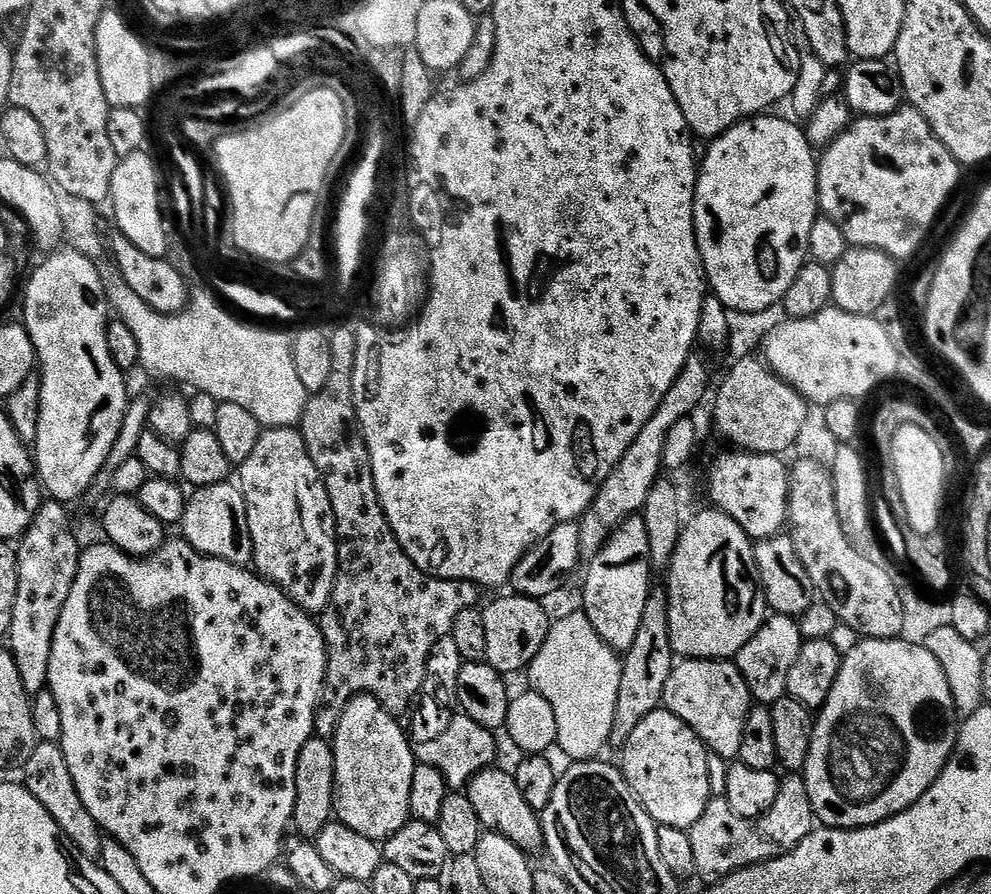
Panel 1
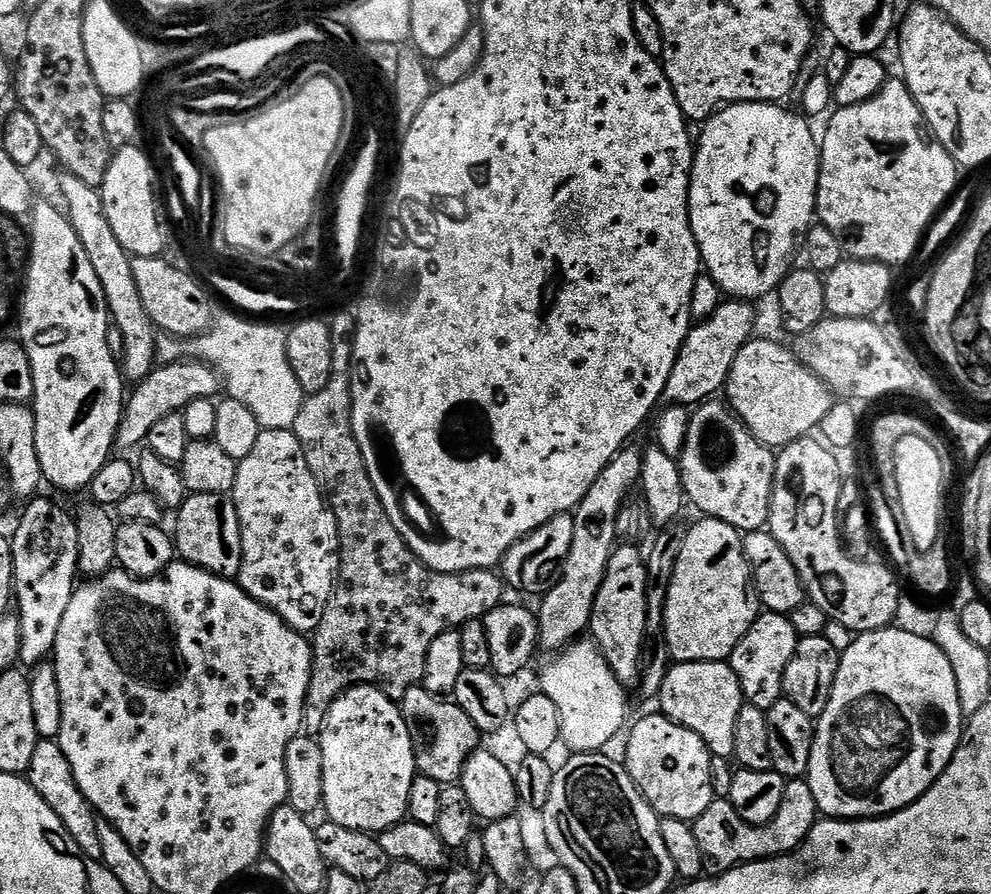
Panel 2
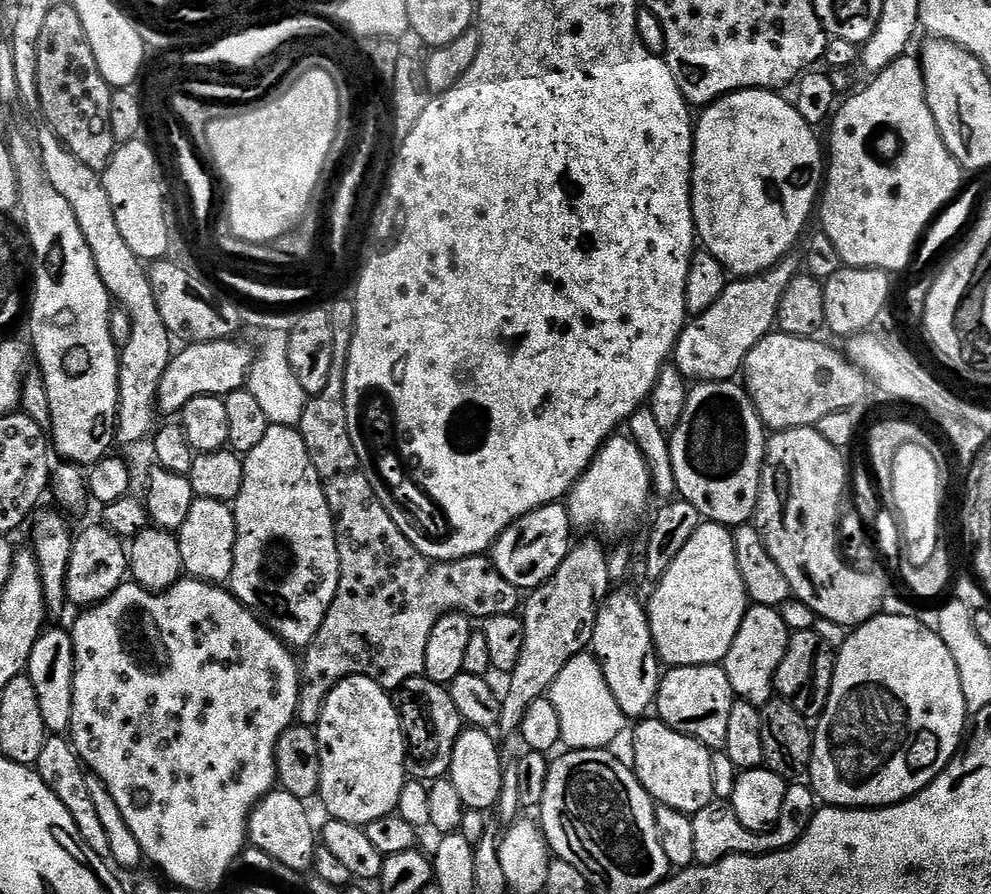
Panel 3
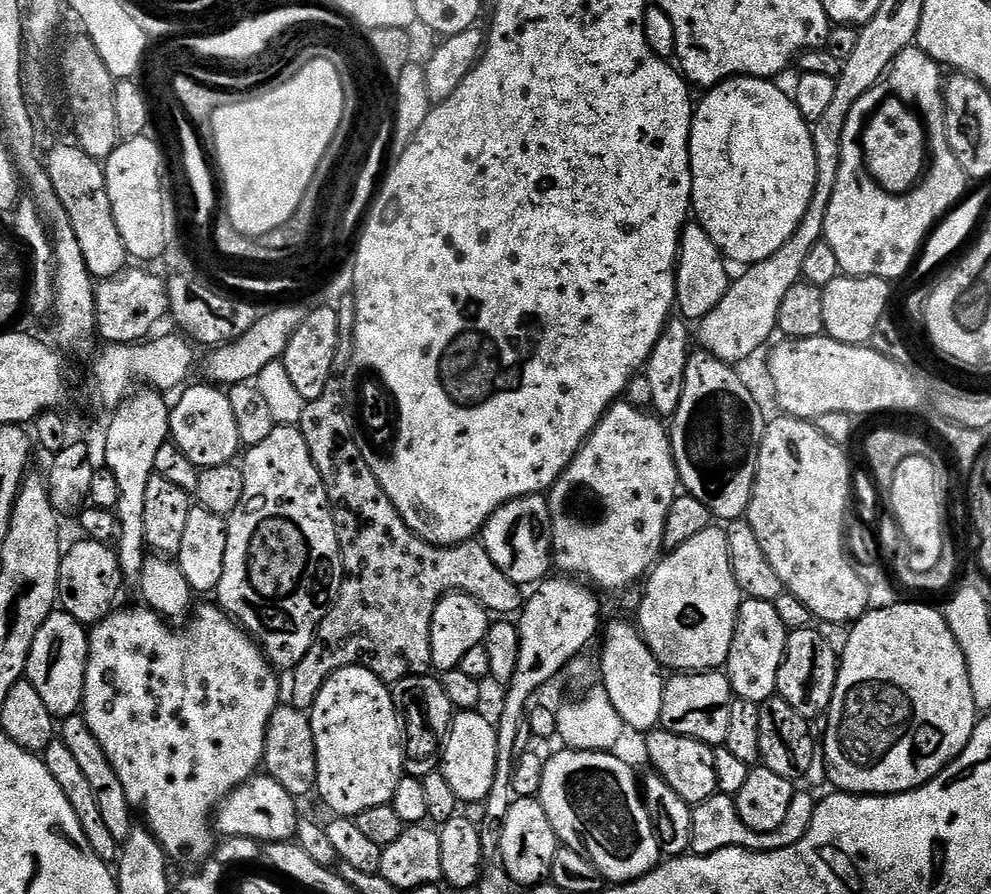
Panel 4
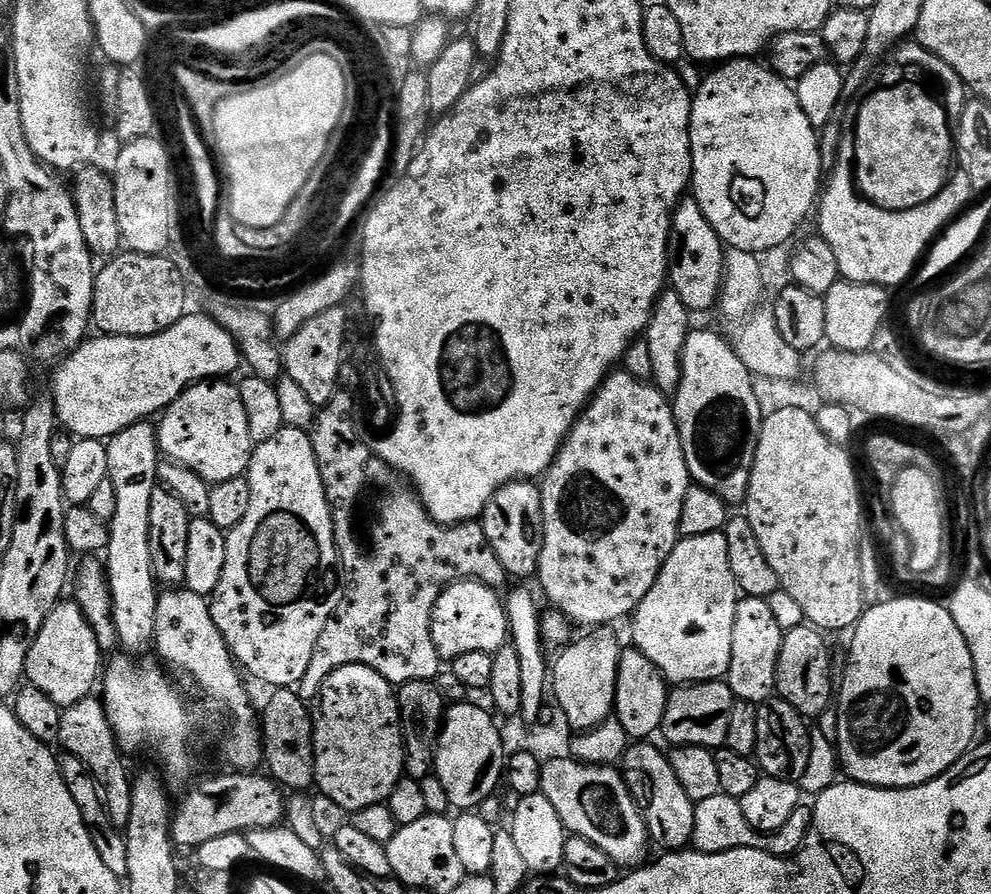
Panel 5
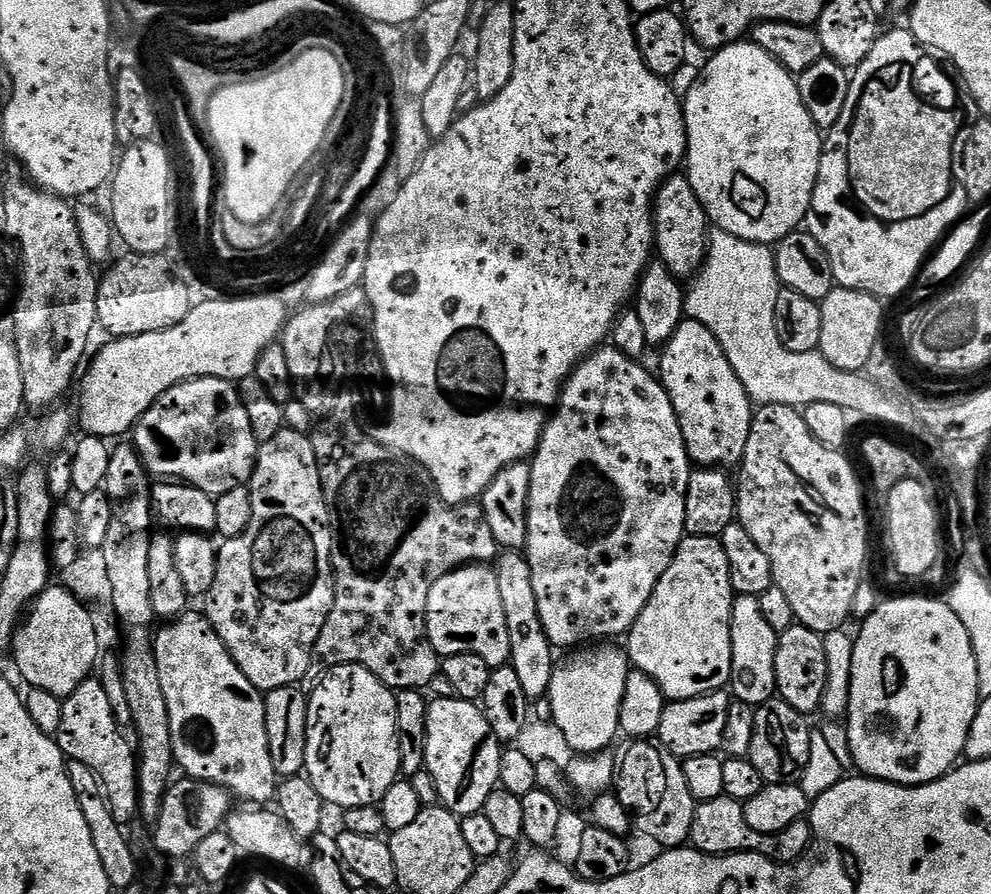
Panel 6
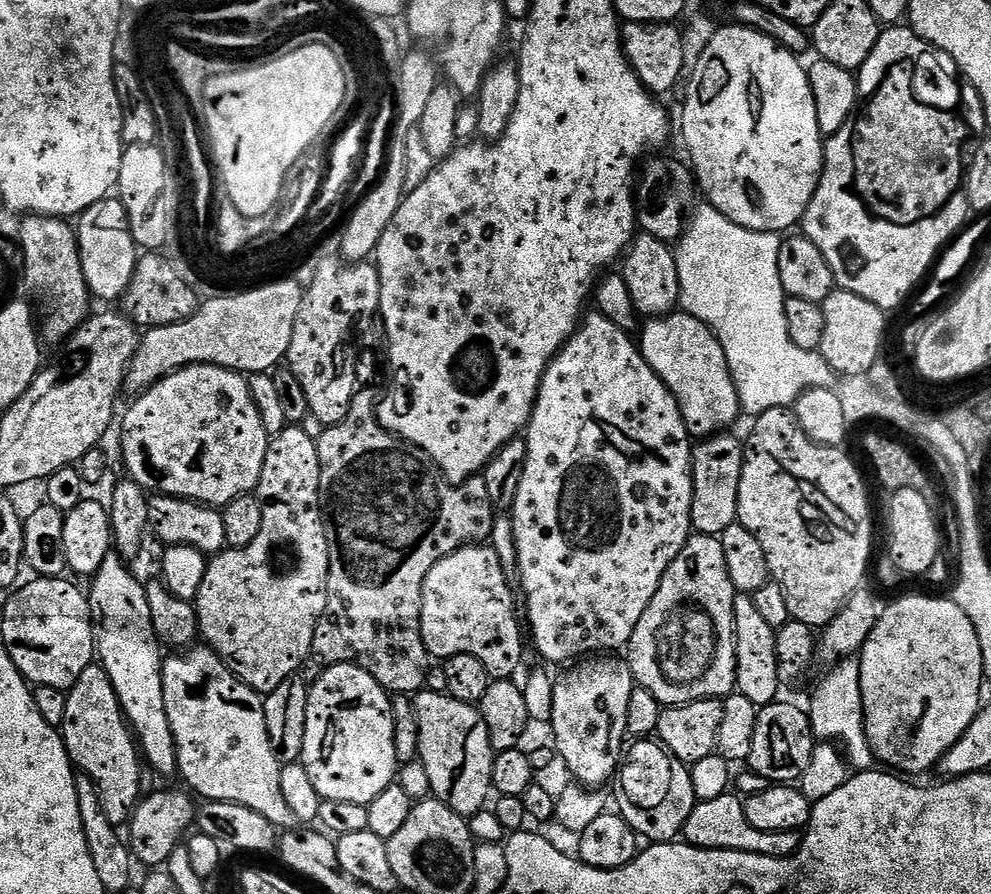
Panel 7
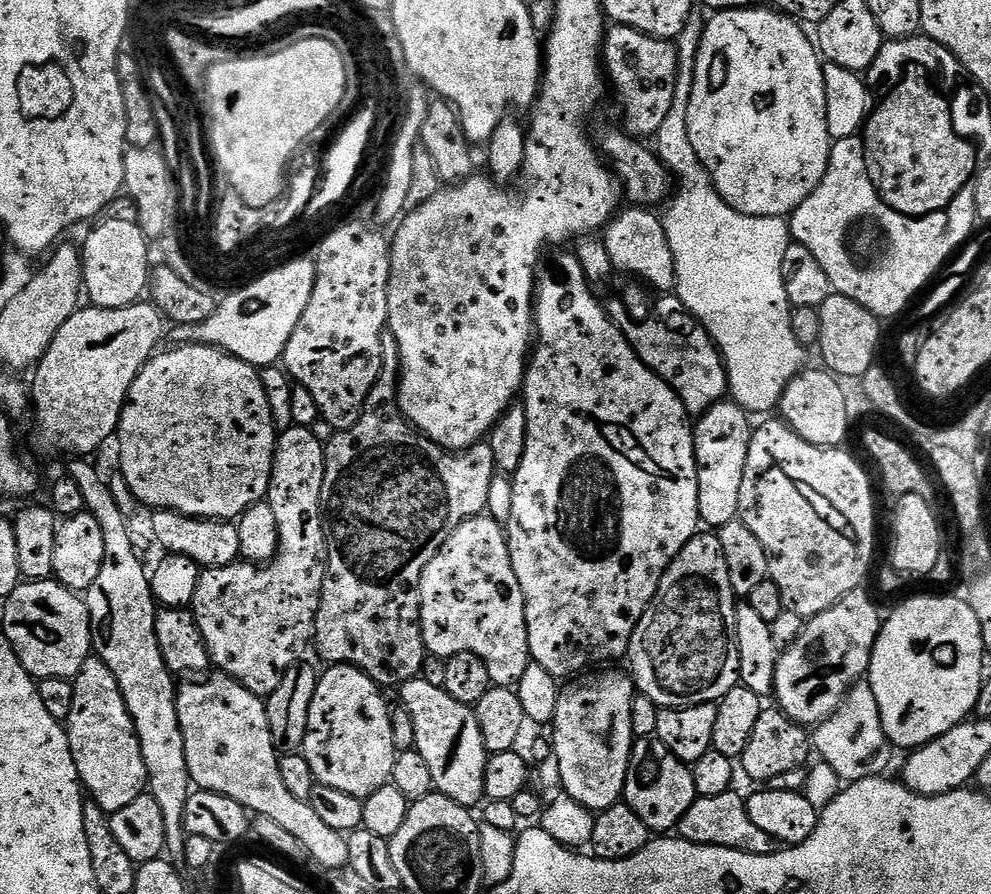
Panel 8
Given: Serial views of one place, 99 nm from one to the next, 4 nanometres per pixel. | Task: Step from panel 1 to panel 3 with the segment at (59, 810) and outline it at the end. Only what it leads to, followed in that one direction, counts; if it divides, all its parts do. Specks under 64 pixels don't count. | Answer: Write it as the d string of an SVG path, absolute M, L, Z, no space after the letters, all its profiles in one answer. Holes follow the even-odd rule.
M64 734L49 735L42 746L42 754L38 754L38 762L34 770L40 775L42 782L46 782L48 789L56 795L58 802L62 802L66 810L70 810L70 818L74 818L74 826L78 826L78 834L82 834L86 846L90 846L94 854L110 857L110 842L106 829L102 827L102 821L98 818L94 798L90 798L89 773L76 749L72 747L71 739Z

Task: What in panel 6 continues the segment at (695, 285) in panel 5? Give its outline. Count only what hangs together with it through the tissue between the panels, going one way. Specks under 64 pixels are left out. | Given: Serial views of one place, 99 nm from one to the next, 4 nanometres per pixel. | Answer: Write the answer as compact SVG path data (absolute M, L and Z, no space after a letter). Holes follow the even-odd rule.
M673 174L660 185L654 201L654 248L659 261L681 282L688 282L704 267L708 258L710 221L687 175Z

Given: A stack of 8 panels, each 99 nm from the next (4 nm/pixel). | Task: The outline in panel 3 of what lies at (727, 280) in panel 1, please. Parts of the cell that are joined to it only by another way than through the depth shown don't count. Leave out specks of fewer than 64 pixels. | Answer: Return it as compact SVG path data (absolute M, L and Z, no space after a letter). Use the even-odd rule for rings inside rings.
M743 88L723 96L713 104L707 105L704 112L694 124L694 139L692 142L692 217L696 223L696 234L703 251L709 252L724 268L725 273L736 278L759 276L761 272L769 272L776 267L785 256L793 251L796 239L805 235L804 227L808 219L813 219L818 197L826 179L826 152L820 149L820 140L816 137L817 129L802 118L791 99L783 100L779 91L771 88Z

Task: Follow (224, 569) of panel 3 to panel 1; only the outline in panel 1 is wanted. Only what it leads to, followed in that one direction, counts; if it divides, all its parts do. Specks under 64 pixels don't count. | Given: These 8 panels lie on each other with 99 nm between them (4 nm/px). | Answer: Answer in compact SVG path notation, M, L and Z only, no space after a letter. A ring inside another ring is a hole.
M235 483L207 484L205 488L195 489L188 496L182 531L183 539L203 556L241 566L252 564L252 539L246 518L246 502Z

